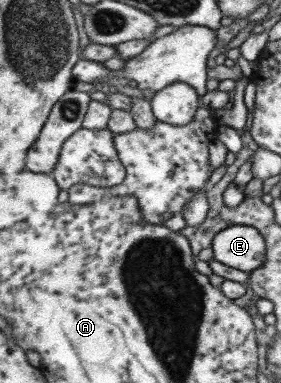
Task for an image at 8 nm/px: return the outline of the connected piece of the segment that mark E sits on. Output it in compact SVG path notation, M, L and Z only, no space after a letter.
M228 225L215 233L210 247L217 262L247 273L265 258L263 237L251 226Z

